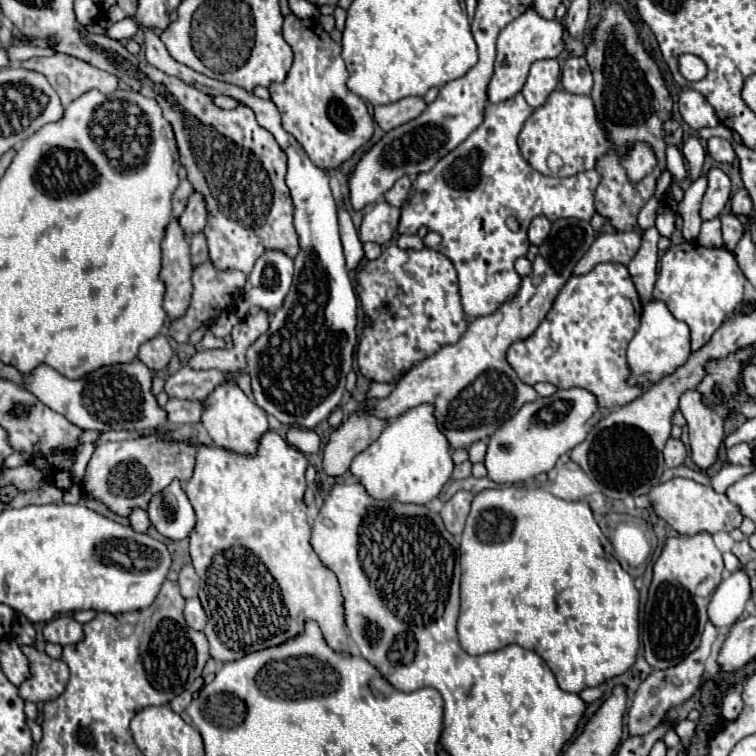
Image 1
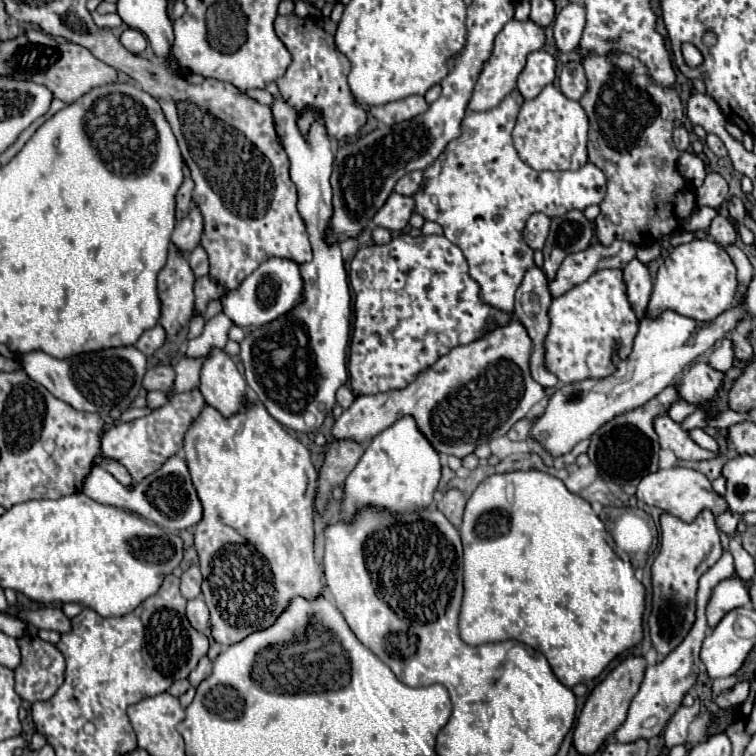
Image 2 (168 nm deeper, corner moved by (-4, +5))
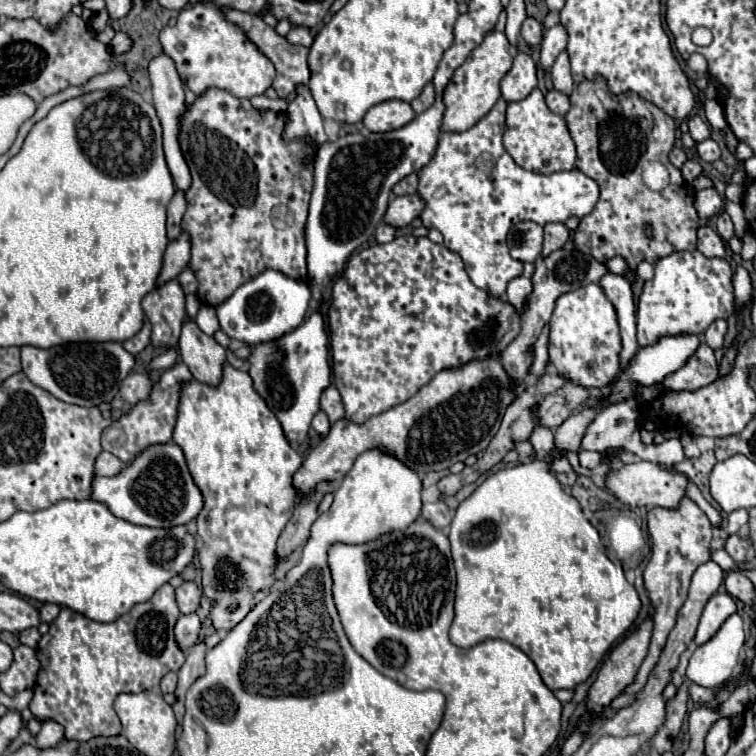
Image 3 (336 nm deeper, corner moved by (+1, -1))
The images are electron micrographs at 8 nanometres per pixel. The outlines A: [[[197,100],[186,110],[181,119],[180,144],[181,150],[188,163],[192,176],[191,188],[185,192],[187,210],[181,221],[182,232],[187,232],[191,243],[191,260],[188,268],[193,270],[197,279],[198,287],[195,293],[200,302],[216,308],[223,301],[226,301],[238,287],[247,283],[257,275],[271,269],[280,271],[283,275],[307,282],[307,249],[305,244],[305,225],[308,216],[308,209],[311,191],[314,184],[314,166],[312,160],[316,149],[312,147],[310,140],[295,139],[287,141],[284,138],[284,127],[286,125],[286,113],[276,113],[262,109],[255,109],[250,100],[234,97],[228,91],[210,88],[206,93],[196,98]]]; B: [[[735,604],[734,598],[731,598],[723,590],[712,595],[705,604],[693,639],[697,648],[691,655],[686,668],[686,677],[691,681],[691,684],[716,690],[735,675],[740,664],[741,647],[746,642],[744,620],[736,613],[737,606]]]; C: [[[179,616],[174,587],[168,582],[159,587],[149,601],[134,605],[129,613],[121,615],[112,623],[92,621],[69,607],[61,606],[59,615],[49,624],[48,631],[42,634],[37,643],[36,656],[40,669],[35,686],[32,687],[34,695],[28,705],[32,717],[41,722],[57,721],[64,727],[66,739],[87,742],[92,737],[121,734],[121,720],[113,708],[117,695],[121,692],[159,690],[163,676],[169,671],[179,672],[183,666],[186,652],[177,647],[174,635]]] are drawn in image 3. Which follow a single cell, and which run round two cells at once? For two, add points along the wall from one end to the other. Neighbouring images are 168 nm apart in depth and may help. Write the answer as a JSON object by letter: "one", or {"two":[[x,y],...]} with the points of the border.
{"A":"one","B":{"two":[[735,613],[710,638],[697,646]]},"C":"one"}

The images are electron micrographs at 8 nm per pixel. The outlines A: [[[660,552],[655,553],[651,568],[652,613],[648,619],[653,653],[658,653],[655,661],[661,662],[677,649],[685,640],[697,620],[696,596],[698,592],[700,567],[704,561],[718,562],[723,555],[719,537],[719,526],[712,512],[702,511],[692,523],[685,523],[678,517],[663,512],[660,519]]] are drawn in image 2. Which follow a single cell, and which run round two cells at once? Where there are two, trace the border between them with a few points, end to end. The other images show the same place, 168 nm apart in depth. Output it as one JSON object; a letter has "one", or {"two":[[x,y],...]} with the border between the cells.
{"A":"one"}

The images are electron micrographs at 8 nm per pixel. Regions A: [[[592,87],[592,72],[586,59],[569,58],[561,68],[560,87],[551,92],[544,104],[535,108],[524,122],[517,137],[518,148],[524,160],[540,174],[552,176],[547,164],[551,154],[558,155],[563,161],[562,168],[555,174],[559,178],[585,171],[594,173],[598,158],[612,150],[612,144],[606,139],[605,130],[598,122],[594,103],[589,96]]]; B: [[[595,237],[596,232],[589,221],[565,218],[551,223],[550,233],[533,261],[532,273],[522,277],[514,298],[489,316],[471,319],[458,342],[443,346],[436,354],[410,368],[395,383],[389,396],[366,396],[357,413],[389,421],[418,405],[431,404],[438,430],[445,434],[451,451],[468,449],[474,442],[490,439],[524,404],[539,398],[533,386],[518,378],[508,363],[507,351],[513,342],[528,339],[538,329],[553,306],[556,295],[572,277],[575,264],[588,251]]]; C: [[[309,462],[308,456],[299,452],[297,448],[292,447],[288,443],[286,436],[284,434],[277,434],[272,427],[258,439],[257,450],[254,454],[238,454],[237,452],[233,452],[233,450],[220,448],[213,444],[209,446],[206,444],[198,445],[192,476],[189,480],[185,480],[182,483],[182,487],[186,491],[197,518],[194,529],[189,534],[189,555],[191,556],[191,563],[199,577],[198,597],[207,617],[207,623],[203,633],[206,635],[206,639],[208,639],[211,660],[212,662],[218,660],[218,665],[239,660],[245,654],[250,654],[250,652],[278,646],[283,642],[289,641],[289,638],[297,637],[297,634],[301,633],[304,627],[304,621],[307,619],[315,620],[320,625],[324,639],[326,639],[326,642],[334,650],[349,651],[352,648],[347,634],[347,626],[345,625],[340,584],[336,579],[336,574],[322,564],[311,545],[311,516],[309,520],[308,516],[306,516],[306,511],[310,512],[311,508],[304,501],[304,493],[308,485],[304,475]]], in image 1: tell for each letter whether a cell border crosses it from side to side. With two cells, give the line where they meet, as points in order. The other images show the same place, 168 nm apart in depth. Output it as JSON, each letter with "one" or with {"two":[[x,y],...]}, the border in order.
{"A":{"two":[[559,87],[571,93],[588,95]]},"B":"one","C":"one"}

